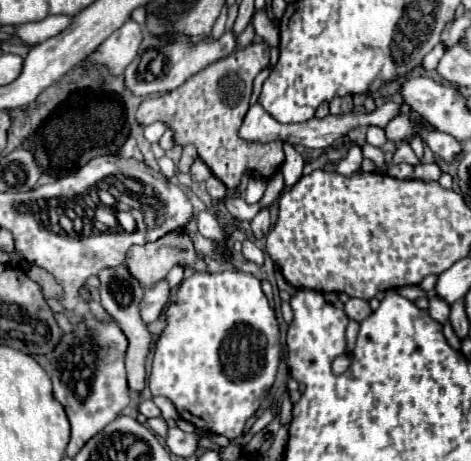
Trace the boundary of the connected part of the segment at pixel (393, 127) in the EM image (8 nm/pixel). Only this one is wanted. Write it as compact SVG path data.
M400 114L400 116L396 116L394 120L390 120L384 130L386 130L386 138L388 138L390 142L402 142L402 140L406 140L408 136L420 132L420 130L422 130L422 124L416 122L412 116Z

